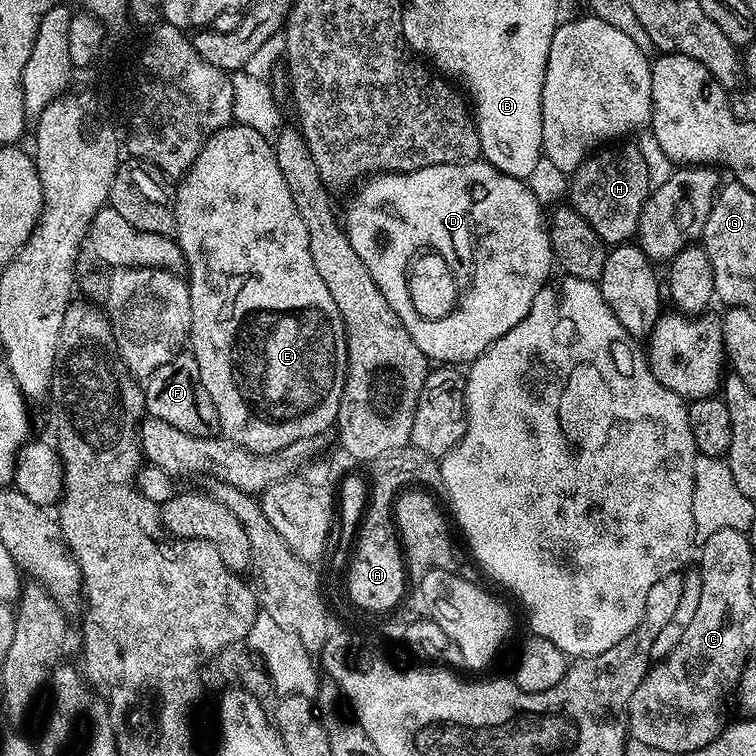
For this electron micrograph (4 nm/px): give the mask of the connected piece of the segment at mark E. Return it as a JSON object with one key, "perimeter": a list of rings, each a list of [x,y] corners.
{"perimeter":[[[237,122],[226,125],[206,141],[198,158],[194,158],[192,169],[186,175],[179,177],[177,184],[180,185],[175,185],[174,188],[176,205],[174,239],[180,246],[180,253],[184,256],[186,269],[188,268],[186,279],[190,290],[190,330],[188,331],[190,351],[198,362],[198,374],[202,378],[202,386],[206,386],[206,394],[210,394],[214,402],[214,410],[218,410],[222,436],[260,456],[280,451],[300,438],[327,433],[336,423],[344,389],[344,374],[348,366],[344,323],[338,314],[338,306],[334,306],[334,298],[330,295],[330,290],[326,290],[326,282],[322,282],[318,270],[314,270],[314,258],[310,258],[310,238],[306,234],[306,226],[294,206],[294,198],[290,194],[290,186],[286,186],[286,178],[282,178],[282,170],[278,170],[276,153],[269,137]]]}

